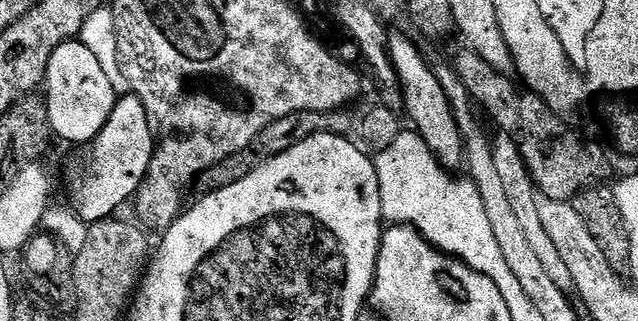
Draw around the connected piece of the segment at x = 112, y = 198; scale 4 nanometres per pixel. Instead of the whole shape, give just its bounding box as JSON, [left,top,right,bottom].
[68,93,156,225]

